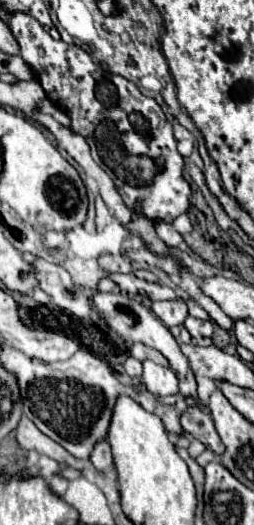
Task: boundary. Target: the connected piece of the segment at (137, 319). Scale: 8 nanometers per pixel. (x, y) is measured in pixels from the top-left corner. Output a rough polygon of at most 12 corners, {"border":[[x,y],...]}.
{"border":[[92,292],[92,310],[120,336],[160,350],[186,404],[196,380],[170,330],[122,294]]}

